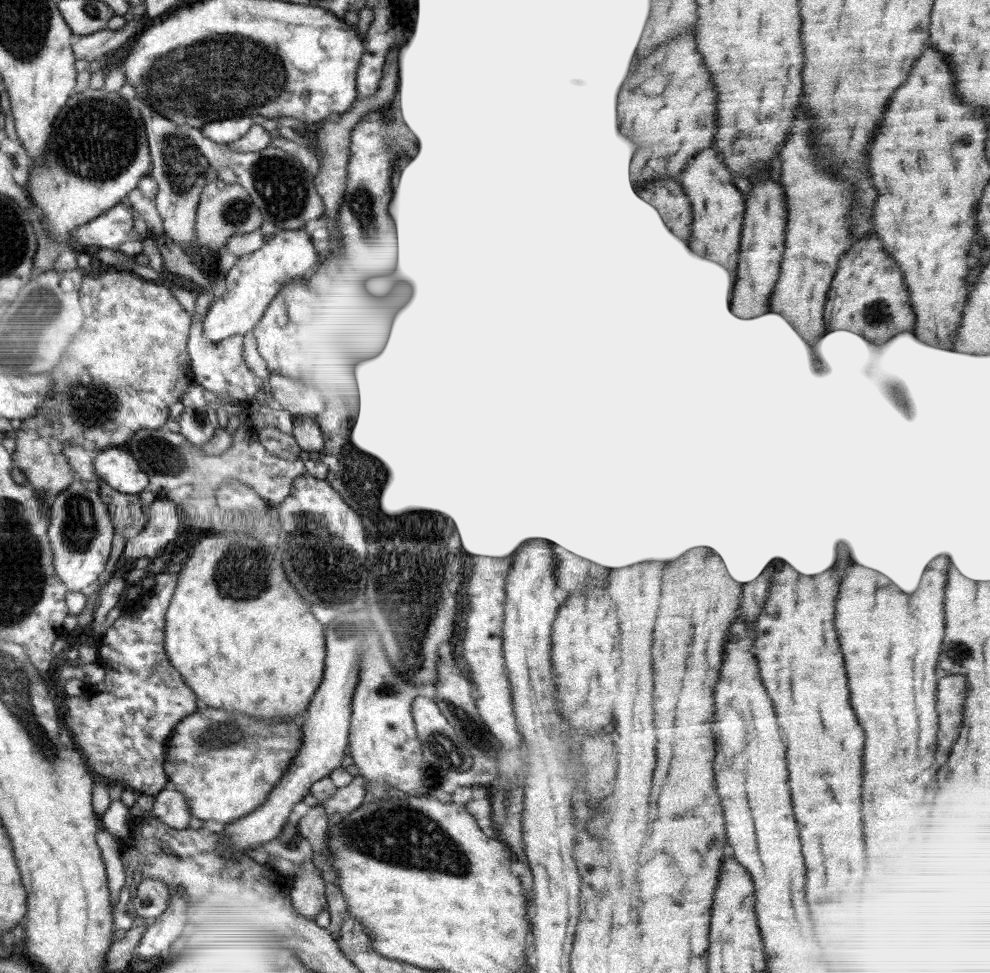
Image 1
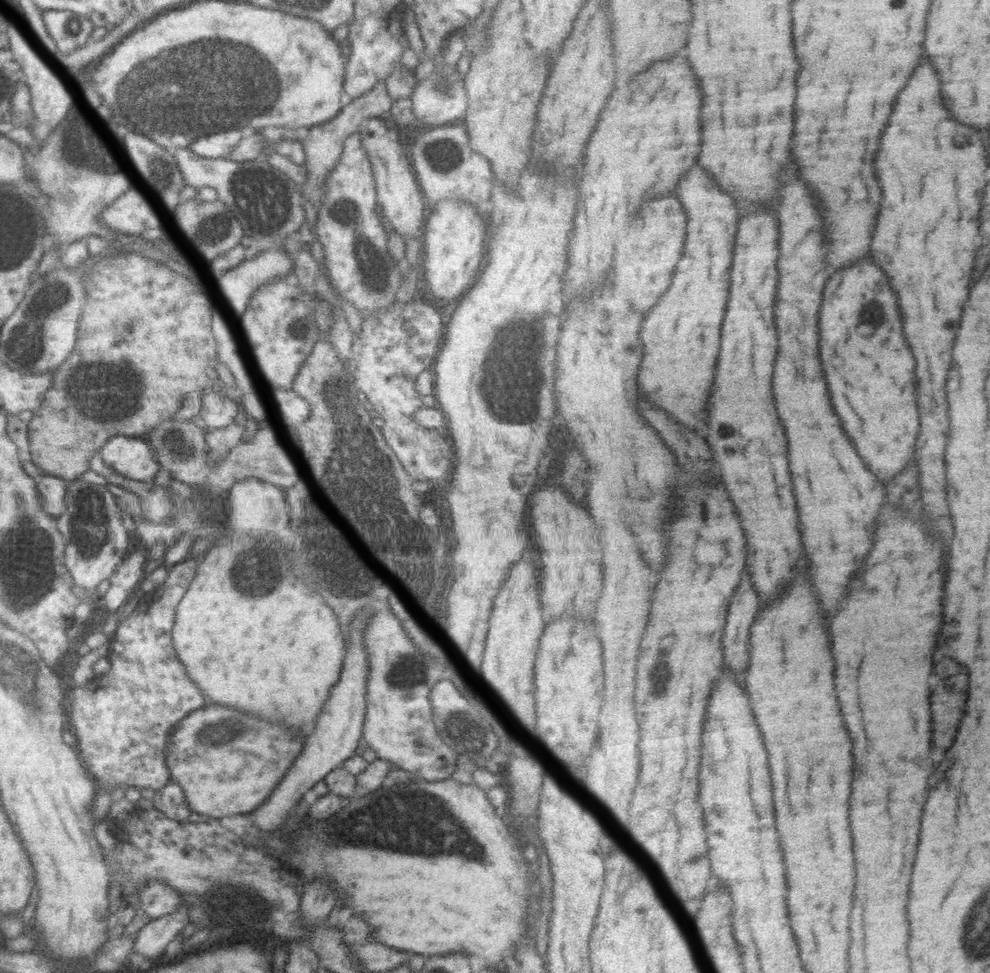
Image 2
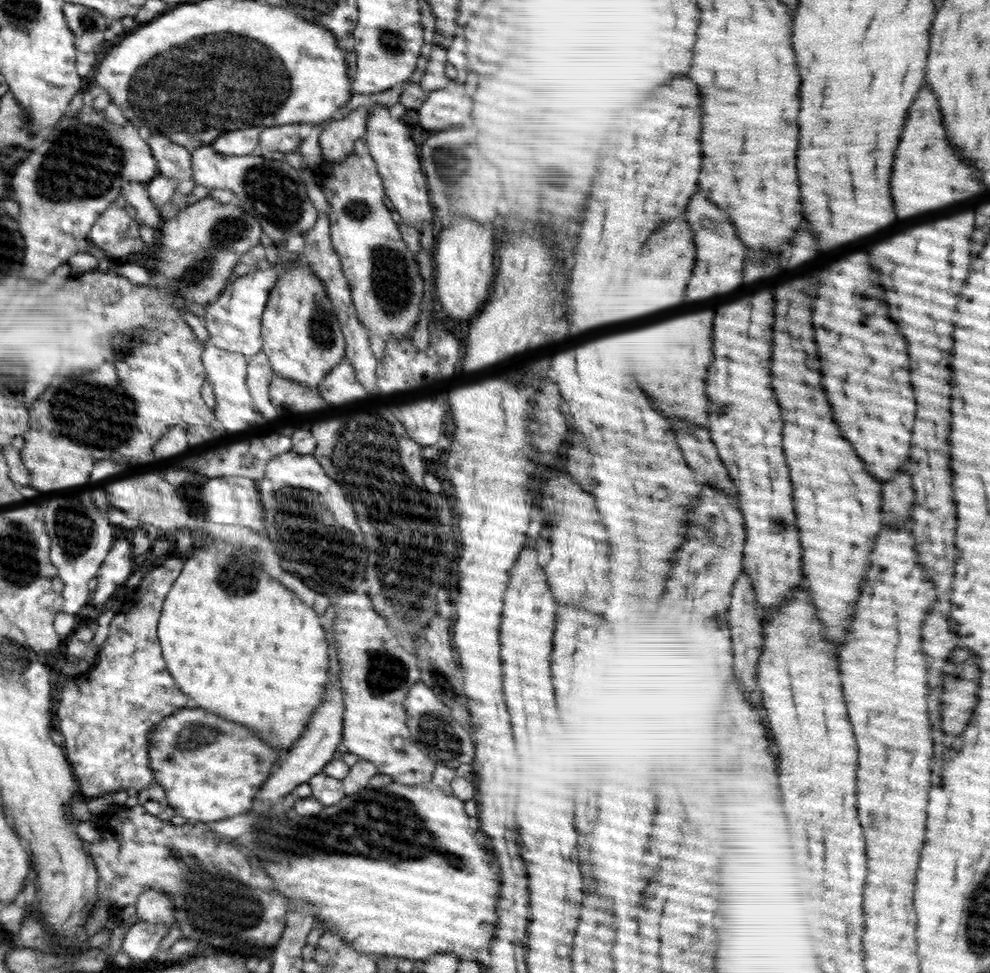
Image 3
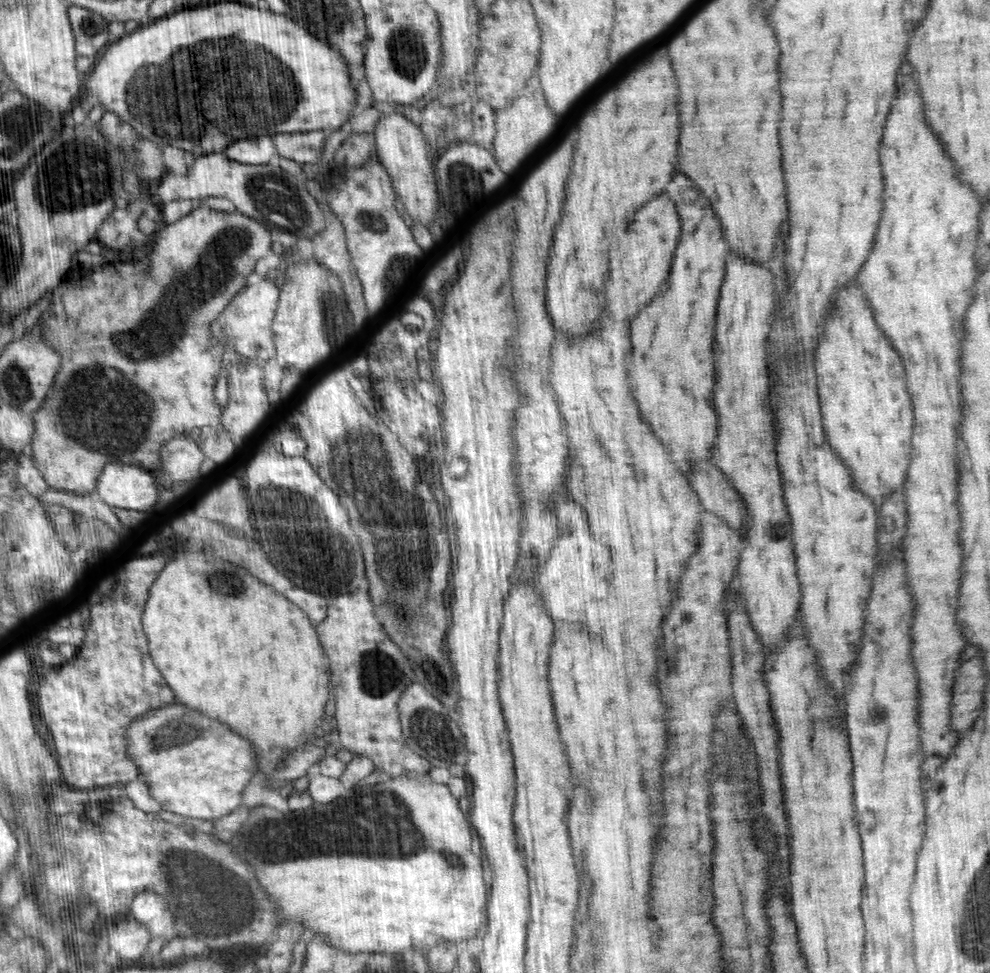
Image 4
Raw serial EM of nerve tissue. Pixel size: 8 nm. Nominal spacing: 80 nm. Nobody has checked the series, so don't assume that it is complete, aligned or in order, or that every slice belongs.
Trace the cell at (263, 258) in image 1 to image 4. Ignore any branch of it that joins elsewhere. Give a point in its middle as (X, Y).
(247, 324)

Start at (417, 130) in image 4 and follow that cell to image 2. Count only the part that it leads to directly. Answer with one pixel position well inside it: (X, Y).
(404, 205)

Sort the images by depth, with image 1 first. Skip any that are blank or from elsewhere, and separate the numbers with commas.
1, 2, 3, 4

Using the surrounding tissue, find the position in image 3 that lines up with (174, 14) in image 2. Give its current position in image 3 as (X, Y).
(187, 9)

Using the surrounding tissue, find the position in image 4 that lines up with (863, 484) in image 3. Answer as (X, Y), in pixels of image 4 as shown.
(862, 490)

